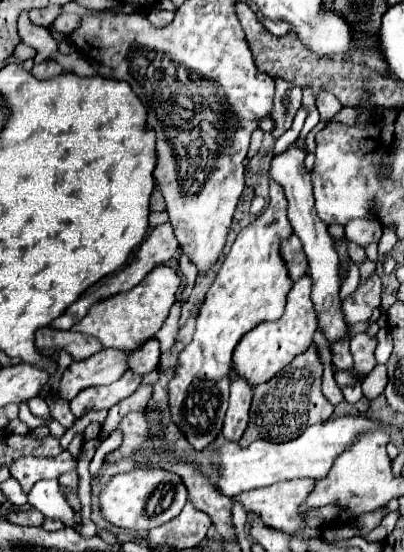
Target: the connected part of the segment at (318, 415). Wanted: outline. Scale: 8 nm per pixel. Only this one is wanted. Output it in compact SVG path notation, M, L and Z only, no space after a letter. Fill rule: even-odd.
M312 343L304 353L296 355L296 359L288 367L278 371L268 383L256 385L254 401L250 409L250 421L238 443L244 447L248 447L252 441L258 441L258 439L284 443L288 439L300 437L310 425L326 421L332 415L334 407L326 401L326 397L320 391L322 371L324 367L318 359L316 345Z

